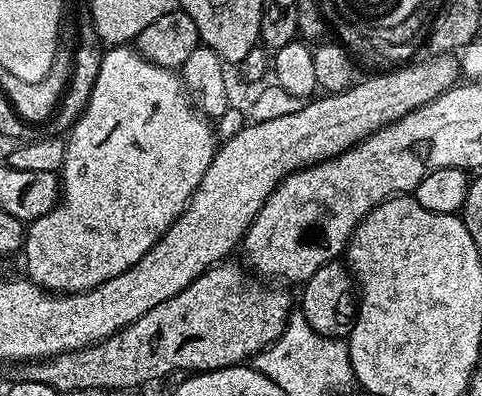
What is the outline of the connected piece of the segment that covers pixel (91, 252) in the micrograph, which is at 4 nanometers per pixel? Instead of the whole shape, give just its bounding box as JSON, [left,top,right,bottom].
[22,45,217,295]

